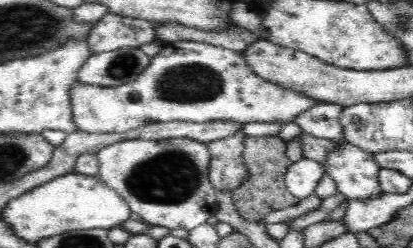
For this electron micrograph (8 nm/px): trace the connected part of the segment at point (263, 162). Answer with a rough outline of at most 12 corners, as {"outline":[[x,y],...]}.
{"outline":[[278,136],[247,137],[251,176],[233,192],[238,214],[263,221],[300,200],[284,178],[292,161]]}

